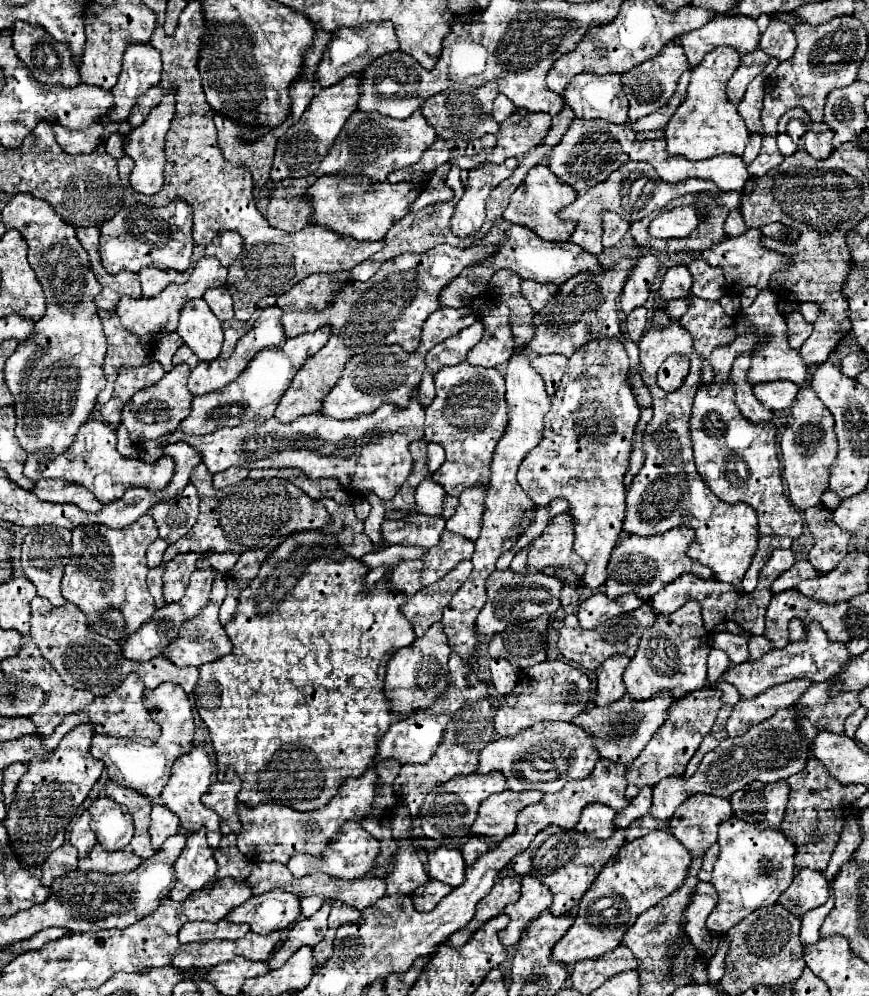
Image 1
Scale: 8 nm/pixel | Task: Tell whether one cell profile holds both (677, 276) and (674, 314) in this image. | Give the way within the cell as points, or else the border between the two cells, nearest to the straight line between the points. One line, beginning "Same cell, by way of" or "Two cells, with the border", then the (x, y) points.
Two cells, with the border (663, 304), (666, 301), (671, 301), (677, 298), (682, 298), (685, 296), (691, 297)

